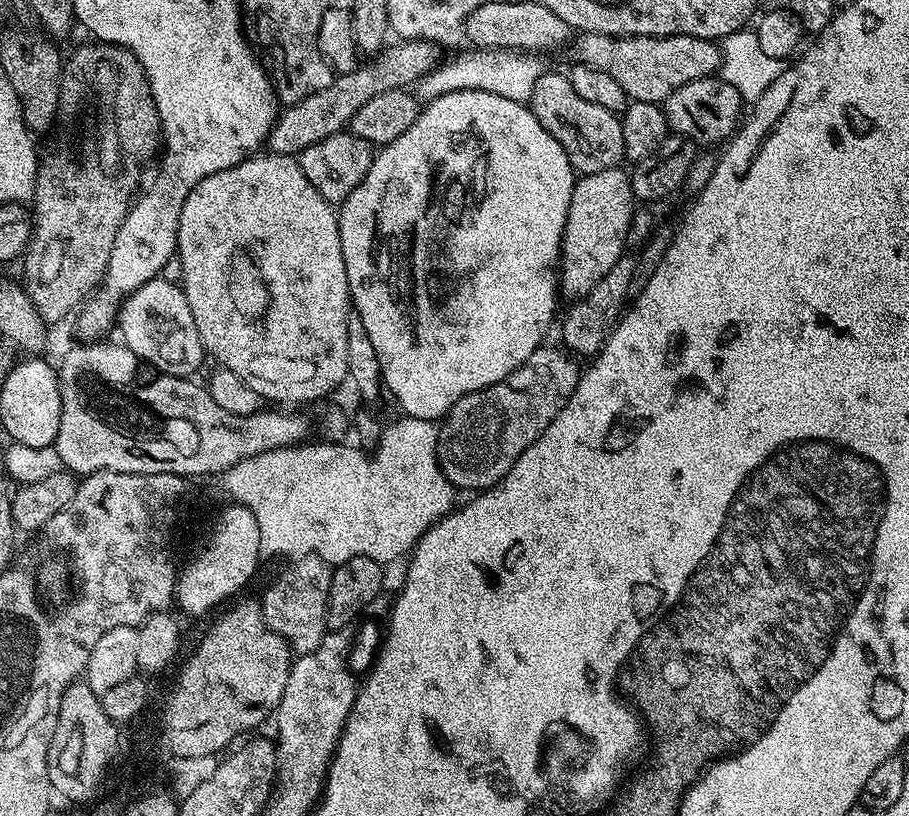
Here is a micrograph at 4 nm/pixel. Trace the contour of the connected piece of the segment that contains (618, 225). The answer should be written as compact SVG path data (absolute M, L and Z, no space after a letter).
M617 166L598 170L598 174L580 176L568 198L570 210L566 214L558 269L558 288L563 295L565 292L571 298L585 296L606 278L606 274L610 274L610 266L625 255L634 197L631 175L622 169Z

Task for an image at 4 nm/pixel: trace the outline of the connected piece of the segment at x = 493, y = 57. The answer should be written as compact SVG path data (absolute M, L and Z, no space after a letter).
M472 48L467 51L457 60L445 59L436 65L433 72L428 72L421 80L416 81L416 99L427 102L458 90L486 90L486 94L498 94L501 98L510 98L510 102L523 104L530 98L530 94L534 94L538 78L546 71L545 65L540 65L535 55L519 50Z

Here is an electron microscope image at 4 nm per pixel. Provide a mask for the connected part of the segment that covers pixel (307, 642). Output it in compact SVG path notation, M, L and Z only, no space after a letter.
M306 556L295 561L293 568L288 568L268 589L264 592L262 607L264 609L264 621L274 634L278 634L285 640L296 656L310 654L322 642L326 635L328 623L326 622L326 606L330 594L330 582L332 581L333 565L327 564L320 556Z

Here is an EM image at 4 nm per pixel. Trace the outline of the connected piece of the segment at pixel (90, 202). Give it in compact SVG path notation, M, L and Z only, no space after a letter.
M91 43L74 49L69 56L67 53L63 61L58 110L51 133L52 152L44 157L41 155L34 169L36 185L30 197L32 237L22 256L22 287L49 326L55 326L68 315L71 317L101 287L104 275L108 273L110 250L114 250L118 226L122 226L137 191L140 167L155 152L157 155L162 144L158 110L138 58L116 44Z

